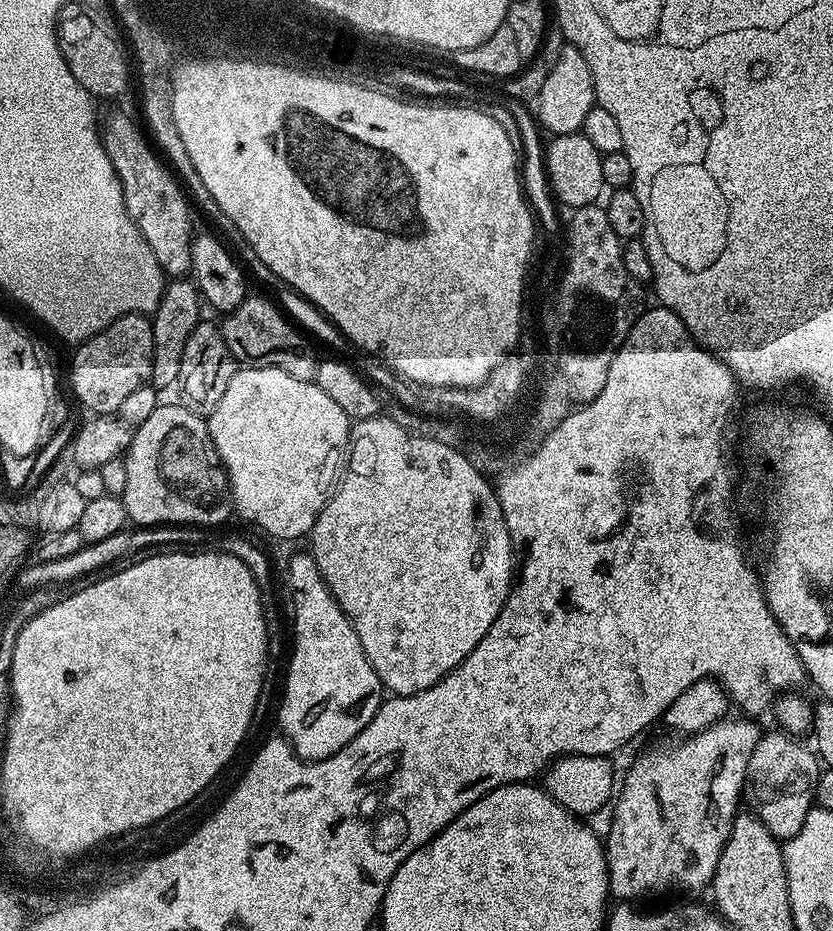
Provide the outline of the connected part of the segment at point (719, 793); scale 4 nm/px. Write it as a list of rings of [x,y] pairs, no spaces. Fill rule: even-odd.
[[[725,718],[720,720],[714,726],[706,730],[689,735],[681,742],[677,748],[664,748],[652,760],[652,765],[648,768],[648,780],[644,777],[644,764],[636,760],[632,764],[632,769],[624,776],[624,785],[619,785],[618,795],[615,797],[614,805],[616,809],[612,812],[612,825],[608,828],[608,840],[606,836],[606,847],[604,856],[608,860],[608,890],[613,897],[616,896],[620,902],[636,902],[639,896],[644,896],[647,892],[668,892],[671,888],[677,888],[680,892],[688,892],[691,888],[707,889],[712,882],[712,876],[716,873],[718,858],[722,854],[724,844],[728,841],[728,835],[732,829],[732,819],[738,815],[738,809],[742,804],[742,793],[744,782],[748,779],[748,763],[750,754],[754,754],[754,746],[758,746],[762,729],[756,725],[757,721],[752,718],[740,718],[744,720],[732,720]]]

